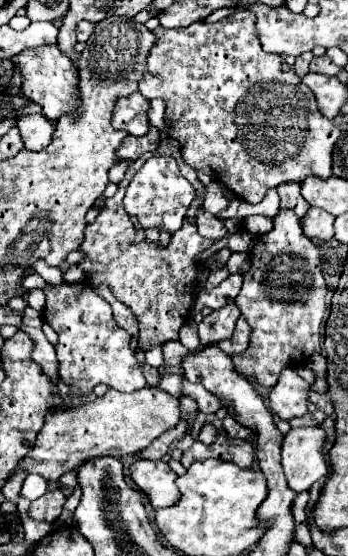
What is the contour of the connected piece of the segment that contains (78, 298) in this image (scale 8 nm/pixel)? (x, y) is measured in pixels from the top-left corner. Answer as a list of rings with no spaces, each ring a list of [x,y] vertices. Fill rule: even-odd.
[[[90,284],[48,286],[44,292],[46,306],[42,318],[58,334],[58,342],[54,346],[58,372],[74,394],[86,396],[96,384],[106,384],[118,392],[134,392],[146,386],[136,352],[130,350],[130,334],[116,326],[112,308],[90,288]]]

